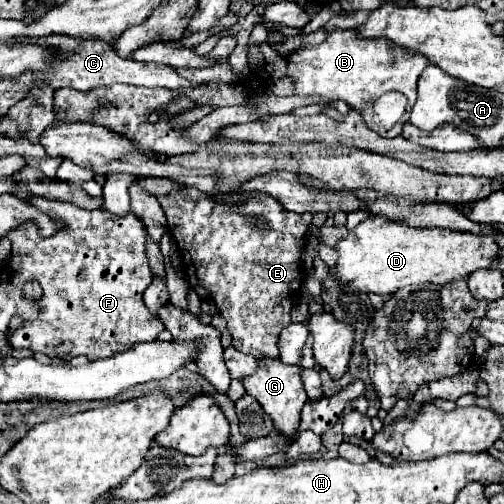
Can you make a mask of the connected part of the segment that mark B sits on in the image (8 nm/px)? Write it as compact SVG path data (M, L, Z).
M335 30L321 44L305 44L293 54L287 56L287 76L293 80L293 96L301 98L321 98L321 100L343 100L353 110L359 110L365 124L375 130L379 136L395 138L401 134L403 124L409 120L411 106L417 100L417 80L425 66L427 58L419 58L419 54L403 54L403 50L395 50L391 42L355 38L355 30Z

